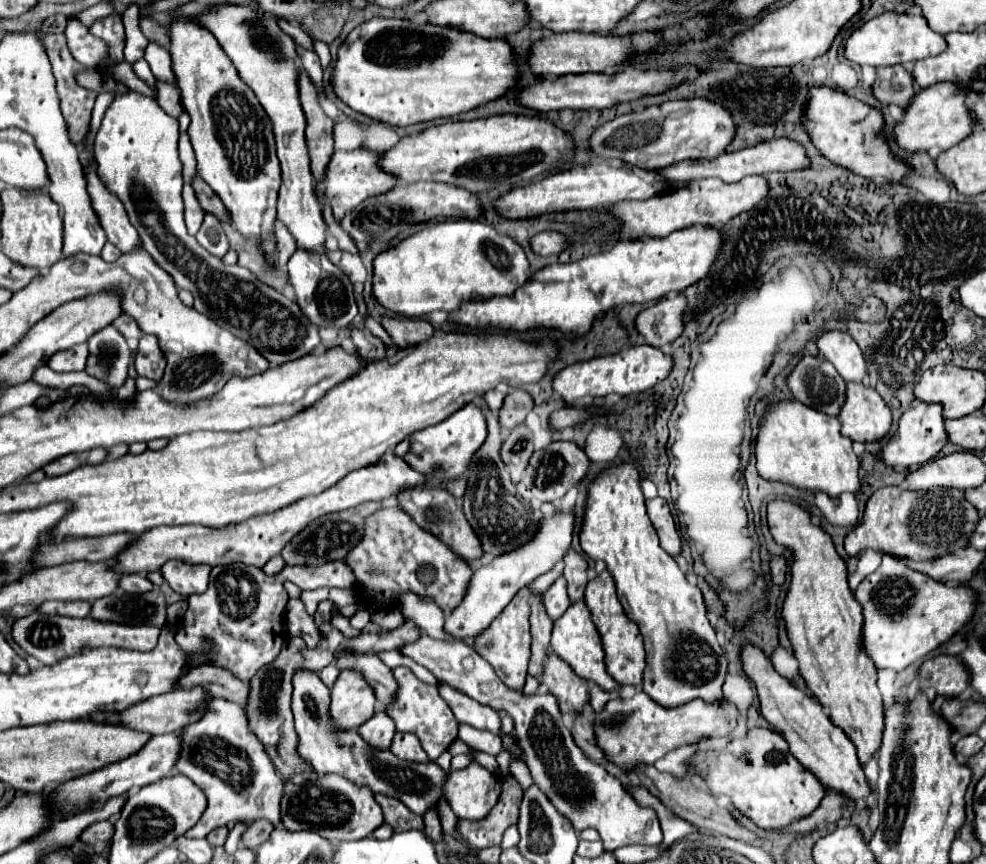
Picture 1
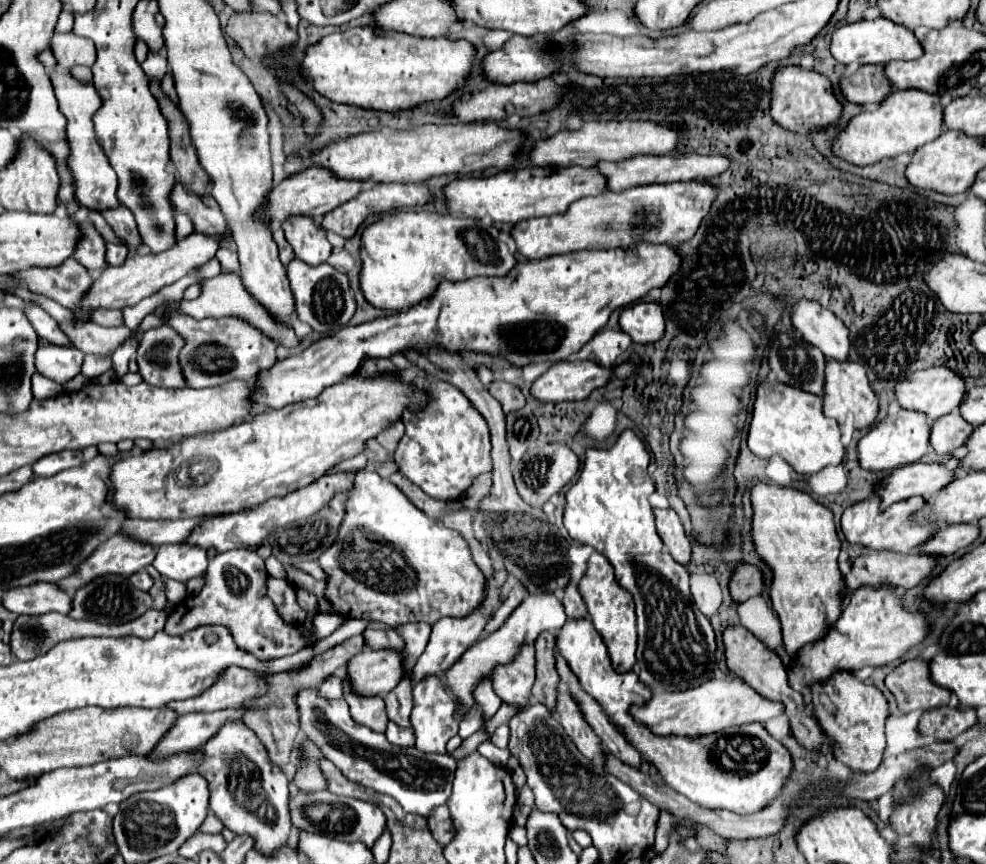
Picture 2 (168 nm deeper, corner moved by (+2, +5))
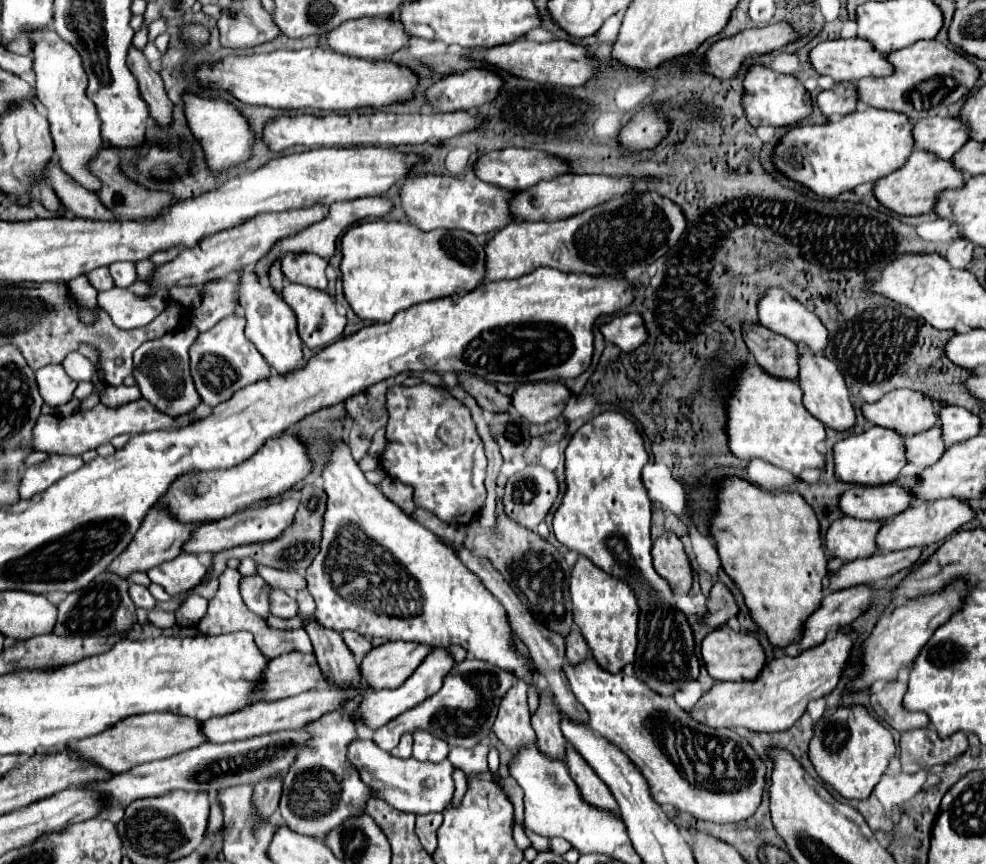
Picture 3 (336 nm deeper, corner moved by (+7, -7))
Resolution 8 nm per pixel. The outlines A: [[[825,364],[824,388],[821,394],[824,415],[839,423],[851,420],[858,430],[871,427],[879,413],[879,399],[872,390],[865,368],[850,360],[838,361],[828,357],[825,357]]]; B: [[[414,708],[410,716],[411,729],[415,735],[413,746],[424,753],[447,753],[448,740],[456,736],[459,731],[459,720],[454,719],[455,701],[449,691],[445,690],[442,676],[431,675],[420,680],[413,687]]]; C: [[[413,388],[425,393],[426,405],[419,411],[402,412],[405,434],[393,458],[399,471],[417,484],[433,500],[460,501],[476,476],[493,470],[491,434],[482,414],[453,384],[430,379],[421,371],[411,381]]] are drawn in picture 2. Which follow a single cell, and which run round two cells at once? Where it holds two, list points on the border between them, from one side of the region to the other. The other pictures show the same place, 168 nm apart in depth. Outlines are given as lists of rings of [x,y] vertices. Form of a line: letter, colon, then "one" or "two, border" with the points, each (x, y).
A: one
B: one
C: one

